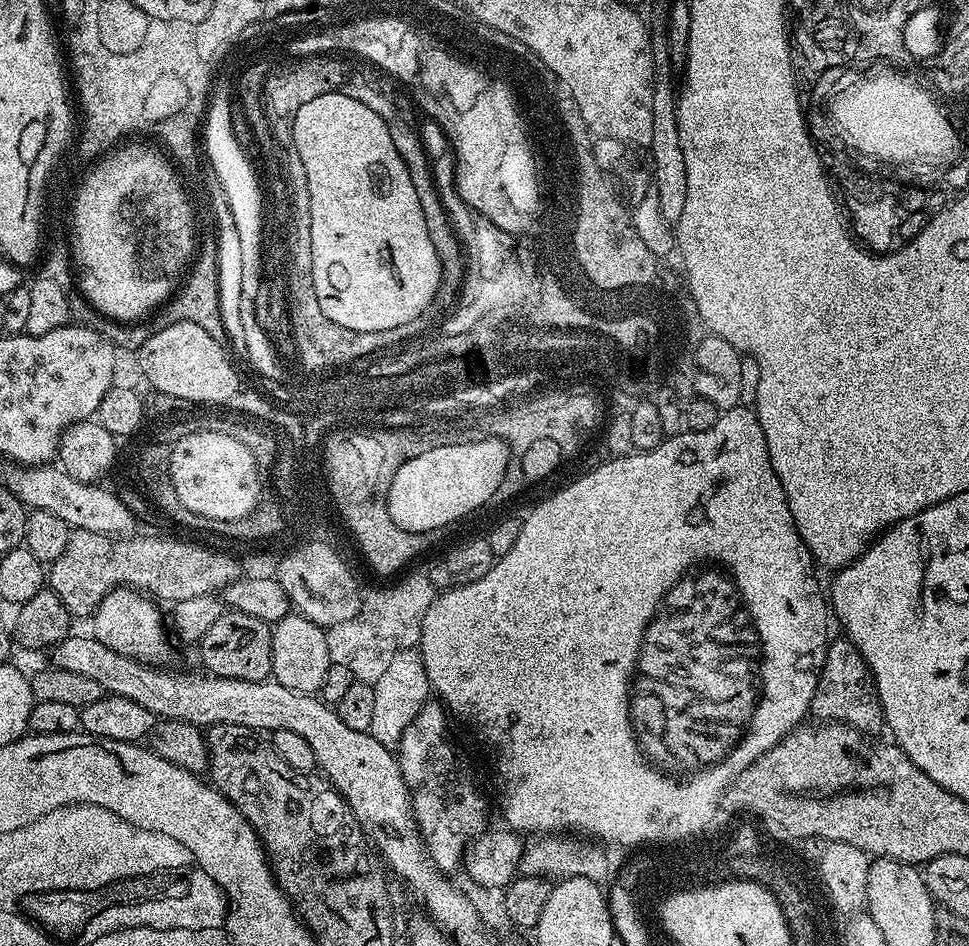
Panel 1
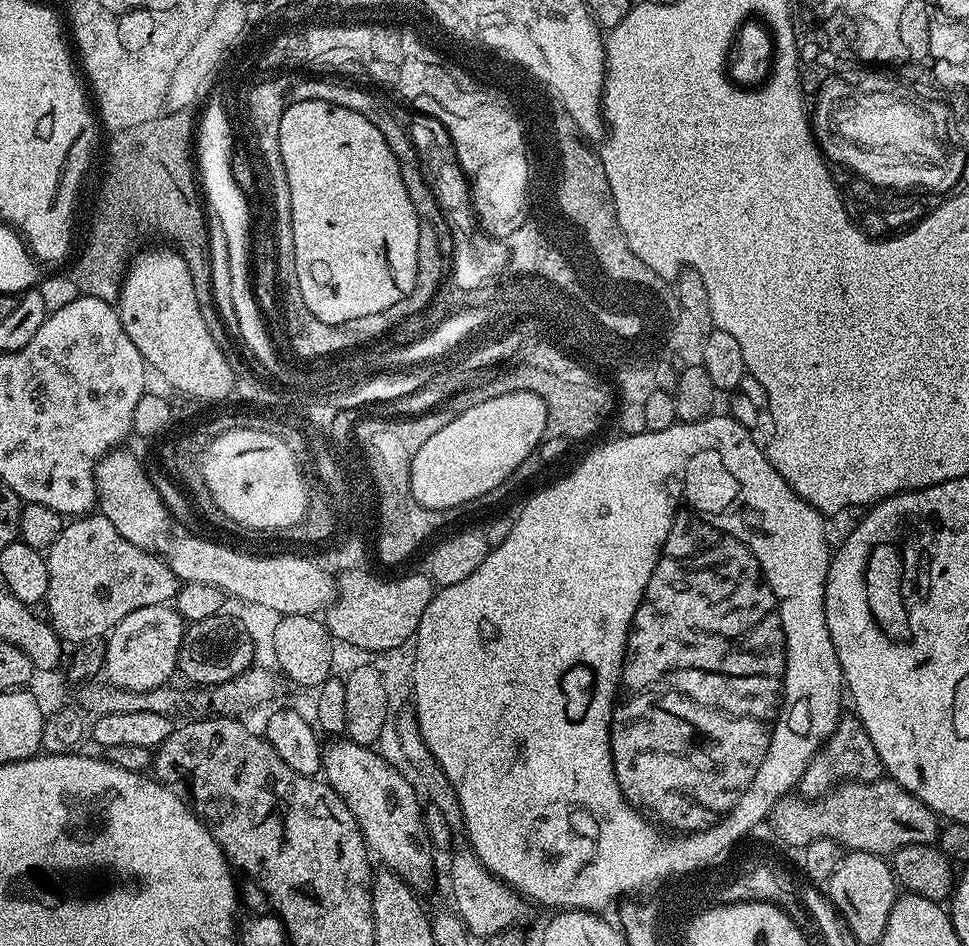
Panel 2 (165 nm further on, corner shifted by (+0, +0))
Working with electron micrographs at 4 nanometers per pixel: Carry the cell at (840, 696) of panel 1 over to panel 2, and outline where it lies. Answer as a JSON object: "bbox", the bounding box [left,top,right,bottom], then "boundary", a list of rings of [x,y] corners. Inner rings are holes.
{"bbox":[798,715,885,800],"boundary":[[[845,715],[836,723],[836,731],[816,753],[815,758],[806,766],[798,785],[799,795],[809,800],[819,800],[829,792],[839,788],[841,784],[859,782],[869,784],[885,775],[882,762],[878,758],[878,750],[874,750],[874,742],[866,732],[862,722],[855,715]]]}

